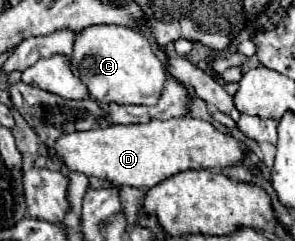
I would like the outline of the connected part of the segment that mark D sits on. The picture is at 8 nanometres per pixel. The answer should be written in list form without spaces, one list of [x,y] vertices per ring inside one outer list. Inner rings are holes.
[[[192,116],[150,120],[146,124],[110,124],[106,128],[70,132],[62,134],[50,150],[64,164],[62,170],[134,188],[156,186],[158,182],[190,168],[220,170],[228,164],[238,164],[244,156],[242,146],[232,136],[218,132],[210,122]]]

